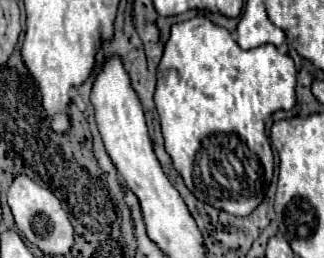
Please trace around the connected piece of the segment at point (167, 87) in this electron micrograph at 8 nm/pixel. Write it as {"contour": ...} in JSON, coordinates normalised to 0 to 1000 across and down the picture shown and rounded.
{"contour":[[[596,66],[583,81],[540,89],[528,105],[528,143],[509,167],[509,205],[503,205],[503,229],[497,229],[497,252],[491,252],[478,407],[485,407],[491,453],[497,453],[497,500],[503,500],[503,531],[509,531],[509,578],[528,601],[534,640],[540,640],[546,671],[565,686],[577,733],[614,779],[627,779],[627,787],[639,787],[639,795],[651,795],[664,810],[701,818],[713,833],[731,833],[731,841],[762,841],[762,833],[775,833],[806,795],[806,779],[818,764],[818,740],[824,740],[846,671],[846,609],[840,578],[830,570],[830,539],[818,523],[818,461],[836,453],[849,430],[867,430],[867,422],[873,430],[898,430],[910,415],[910,399],[917,399],[917,376],[910,376],[910,244],[904,244],[904,229],[892,213],[867,213],[843,174],[806,174],[793,190],[750,198],[725,167],[725,151],[713,143],[713,128],[701,112],[657,97],[639,66]]]}

